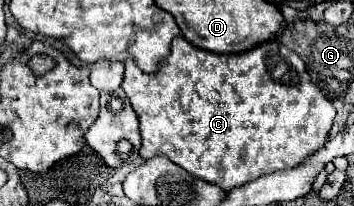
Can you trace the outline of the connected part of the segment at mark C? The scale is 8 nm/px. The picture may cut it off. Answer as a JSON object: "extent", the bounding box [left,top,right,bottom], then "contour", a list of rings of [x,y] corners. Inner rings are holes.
{"extent":[123,37,335,189],"contour":[[[175,37],[171,43],[171,53],[159,63],[159,71],[157,73],[143,73],[137,63],[133,59],[125,61],[125,79],[123,79],[123,91],[127,93],[133,111],[139,117],[139,129],[141,129],[141,149],[139,155],[143,159],[151,159],[157,155],[165,155],[169,157],[173,163],[177,163],[179,167],[183,167],[187,173],[201,177],[203,181],[211,181],[223,189],[235,189],[241,187],[249,181],[255,181],[263,175],[275,173],[275,171],[283,171],[283,169],[291,169],[299,163],[303,163],[303,159],[307,159],[307,155],[311,155],[311,151],[317,151],[319,147],[323,147],[323,143],[327,141],[329,129],[333,125],[335,119],[335,107],[333,103],[323,97],[323,93],[313,85],[313,81],[309,79],[309,73],[305,69],[305,63],[301,61],[301,57],[293,51],[289,51],[285,45],[281,45],[279,41],[269,41],[265,45],[259,45],[251,51],[239,53],[239,55],[217,55],[205,49],[199,49],[195,45],[191,45],[185,37]]]}

